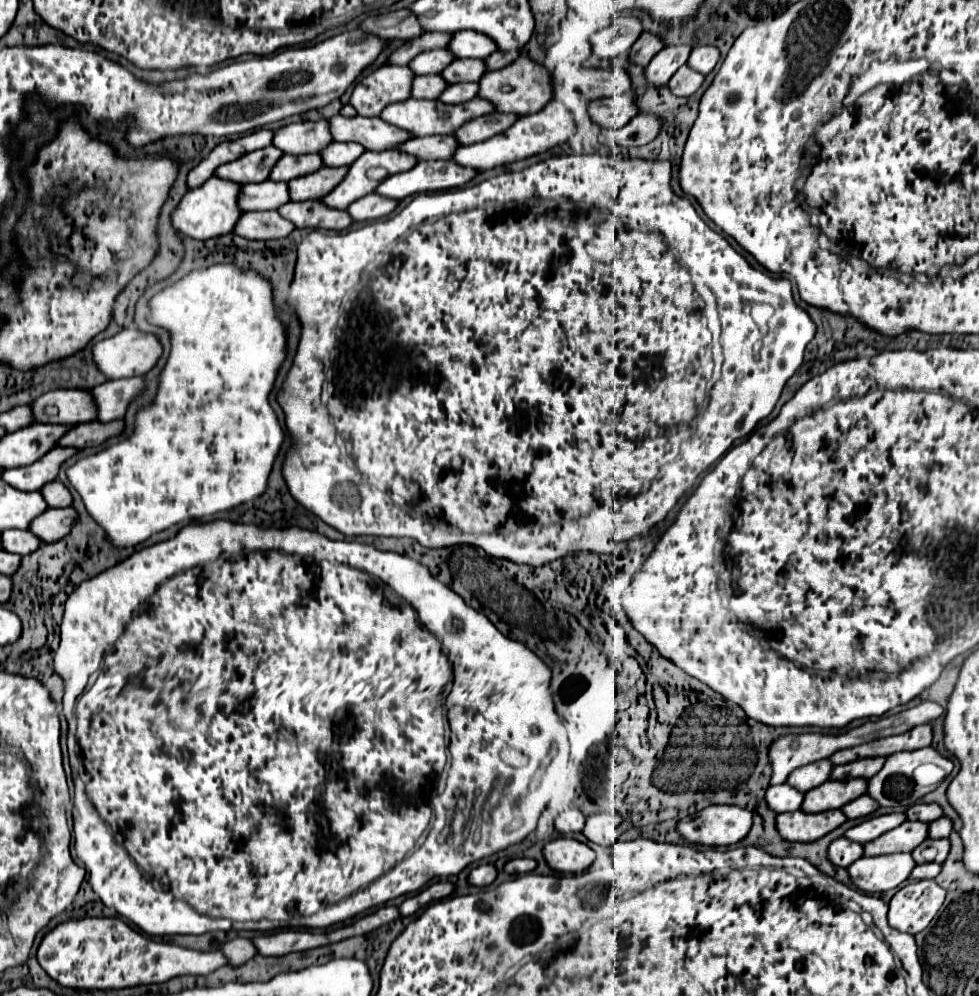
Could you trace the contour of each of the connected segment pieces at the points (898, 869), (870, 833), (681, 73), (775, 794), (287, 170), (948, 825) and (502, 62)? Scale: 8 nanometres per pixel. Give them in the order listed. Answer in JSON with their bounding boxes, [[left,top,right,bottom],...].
[[848,854,914,894],[846,812,904,844],[668,66,704,98],[766,784,804,812],[270,154,322,182],[928,816,952,838],[484,50,518,70]]

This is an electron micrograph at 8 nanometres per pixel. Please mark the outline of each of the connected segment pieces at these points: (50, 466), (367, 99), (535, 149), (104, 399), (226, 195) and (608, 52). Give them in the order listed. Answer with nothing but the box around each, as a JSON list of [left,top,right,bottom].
[[2,448,76,490],[350,64,412,116],[452,100,574,170],[90,378,144,422],[172,176,242,240],[590,16,642,60]]

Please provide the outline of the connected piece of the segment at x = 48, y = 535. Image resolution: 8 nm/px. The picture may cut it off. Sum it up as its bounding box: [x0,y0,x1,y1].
[30,508,76,542]

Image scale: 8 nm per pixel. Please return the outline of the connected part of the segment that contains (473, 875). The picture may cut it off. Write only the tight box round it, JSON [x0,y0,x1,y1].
[468,864,496,886]

